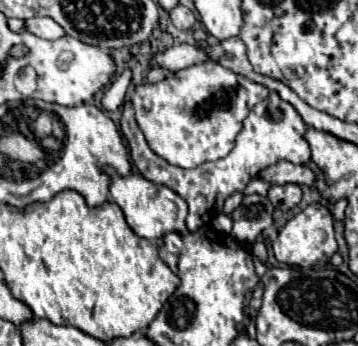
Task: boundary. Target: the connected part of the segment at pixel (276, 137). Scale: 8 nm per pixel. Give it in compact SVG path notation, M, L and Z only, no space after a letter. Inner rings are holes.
M270 93L262 103L258 103L254 107L254 111L250 111L250 115L244 121L244 129L236 137L234 149L224 159L218 159L214 163L202 163L194 169L182 169L182 167L174 167L174 165L166 163L164 159L160 159L158 155L154 155L150 151L142 131L138 129L138 125L134 121L134 111L132 111L130 103L124 105L124 115L122 115L122 133L128 139L130 155L134 155L132 157L134 165L148 181L170 187L188 203L186 225L190 231L196 231L196 229L208 225L218 215L222 201L234 193L244 191L248 181L254 179L260 169L264 169L272 163L278 163L282 159L298 163L298 165L306 165L310 161L310 147L304 137L306 129L308 129L308 125L296 113L296 109L290 103L282 101L276 93Z

